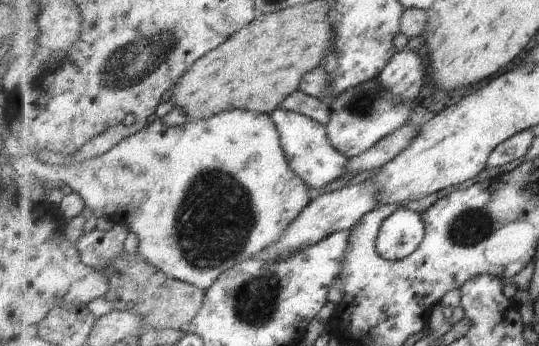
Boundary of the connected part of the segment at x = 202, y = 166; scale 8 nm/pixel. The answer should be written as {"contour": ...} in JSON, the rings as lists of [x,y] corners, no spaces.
{"contour":[[[231,109],[208,119],[200,121],[187,120],[183,124],[168,127],[161,118],[146,125],[142,130],[123,139],[119,144],[109,149],[105,154],[87,159],[73,166],[63,166],[59,170],[62,180],[62,189],[72,190],[79,195],[85,206],[89,207],[95,218],[109,217],[114,222],[123,222],[139,238],[138,254],[148,263],[156,266],[171,278],[191,283],[206,291],[215,284],[215,281],[234,268],[239,263],[257,257],[269,245],[285,233],[291,221],[310,204],[308,184],[293,170],[286,152],[282,147],[282,136],[275,126],[270,113],[261,114],[241,109]]]}

